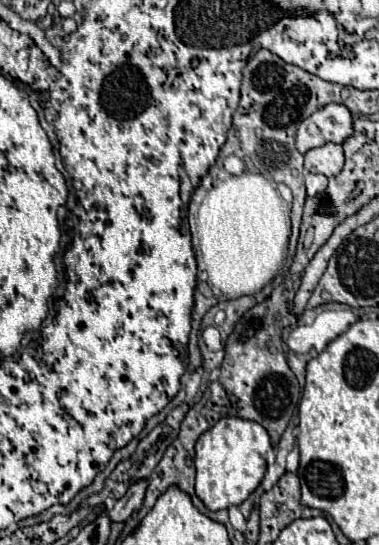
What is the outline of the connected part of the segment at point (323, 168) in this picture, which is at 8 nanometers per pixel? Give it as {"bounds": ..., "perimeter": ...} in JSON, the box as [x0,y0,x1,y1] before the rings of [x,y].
{"bounds":[305,145,345,177],"perimeter":[[[323,145],[305,153],[305,169],[311,173],[323,173],[325,177],[339,175],[343,163],[345,157],[341,145]]]}

